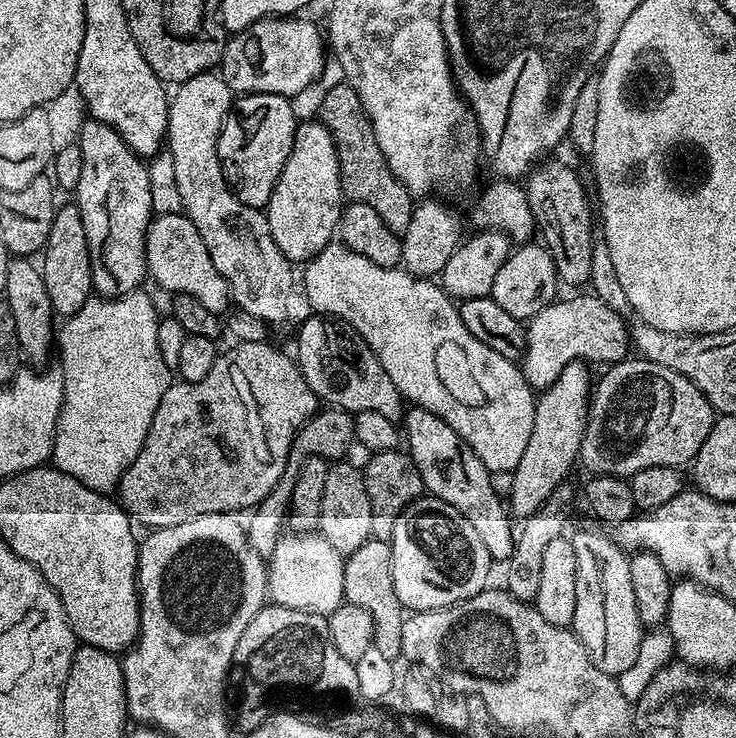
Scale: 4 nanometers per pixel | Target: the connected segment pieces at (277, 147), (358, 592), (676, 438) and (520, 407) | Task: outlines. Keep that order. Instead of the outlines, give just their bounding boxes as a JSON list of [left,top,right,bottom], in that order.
[[218,92,298,209],[342,539,406,662],[579,358,714,478],[304,242,537,473]]

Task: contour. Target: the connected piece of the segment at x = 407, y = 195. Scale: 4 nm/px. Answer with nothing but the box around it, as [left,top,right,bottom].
[318,82,414,238]

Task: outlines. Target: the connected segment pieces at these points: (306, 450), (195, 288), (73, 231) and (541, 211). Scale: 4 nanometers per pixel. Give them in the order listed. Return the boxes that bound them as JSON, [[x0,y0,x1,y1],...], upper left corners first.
[[246,406,354,558],[146,212,230,314],[42,202,93,317],[526,159,594,285]]

